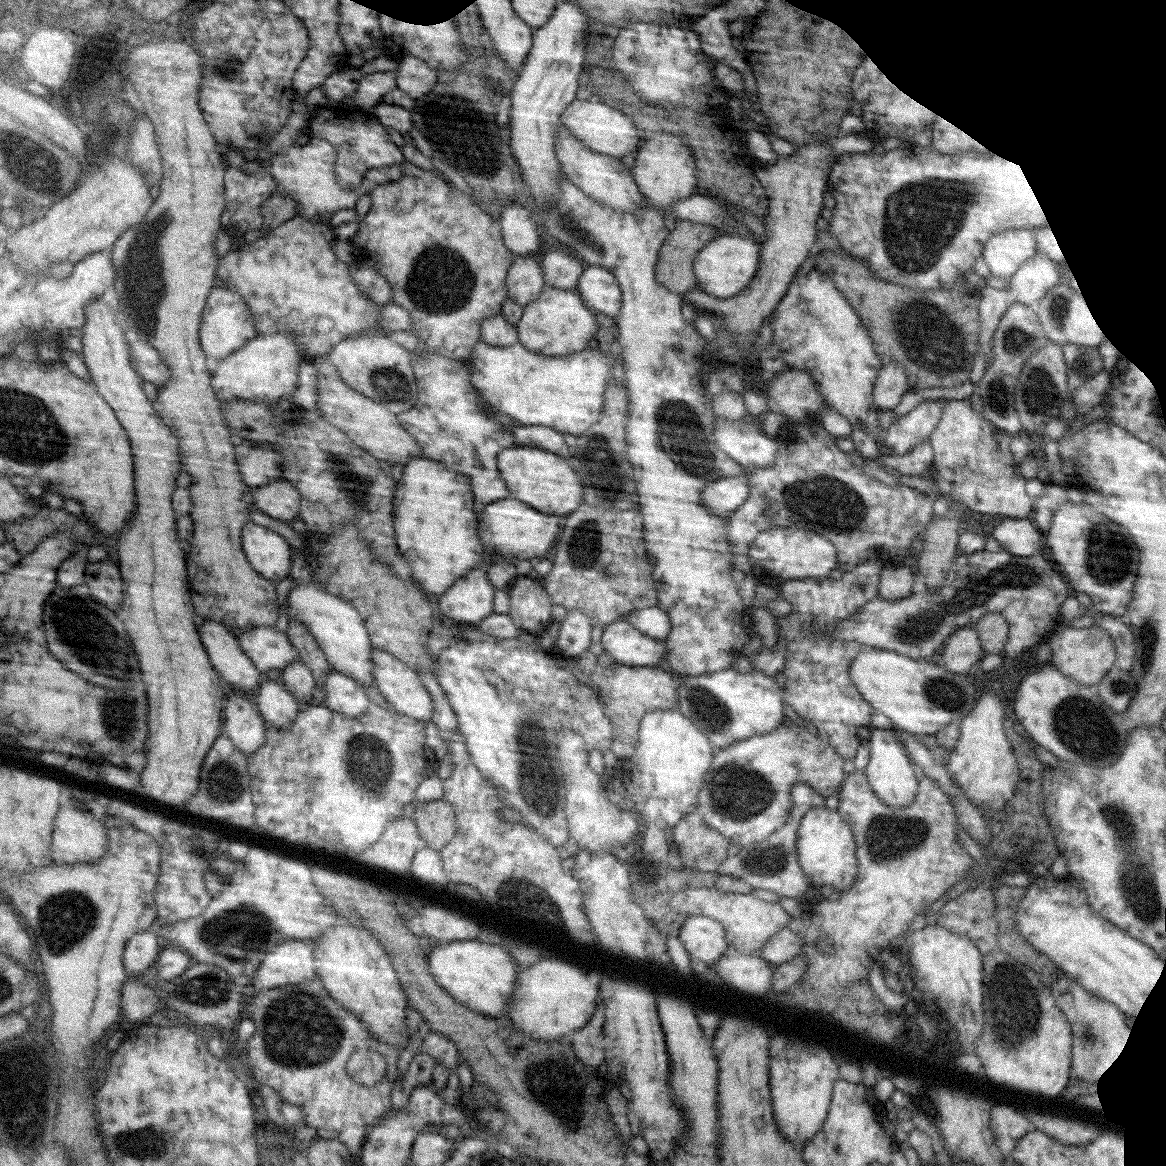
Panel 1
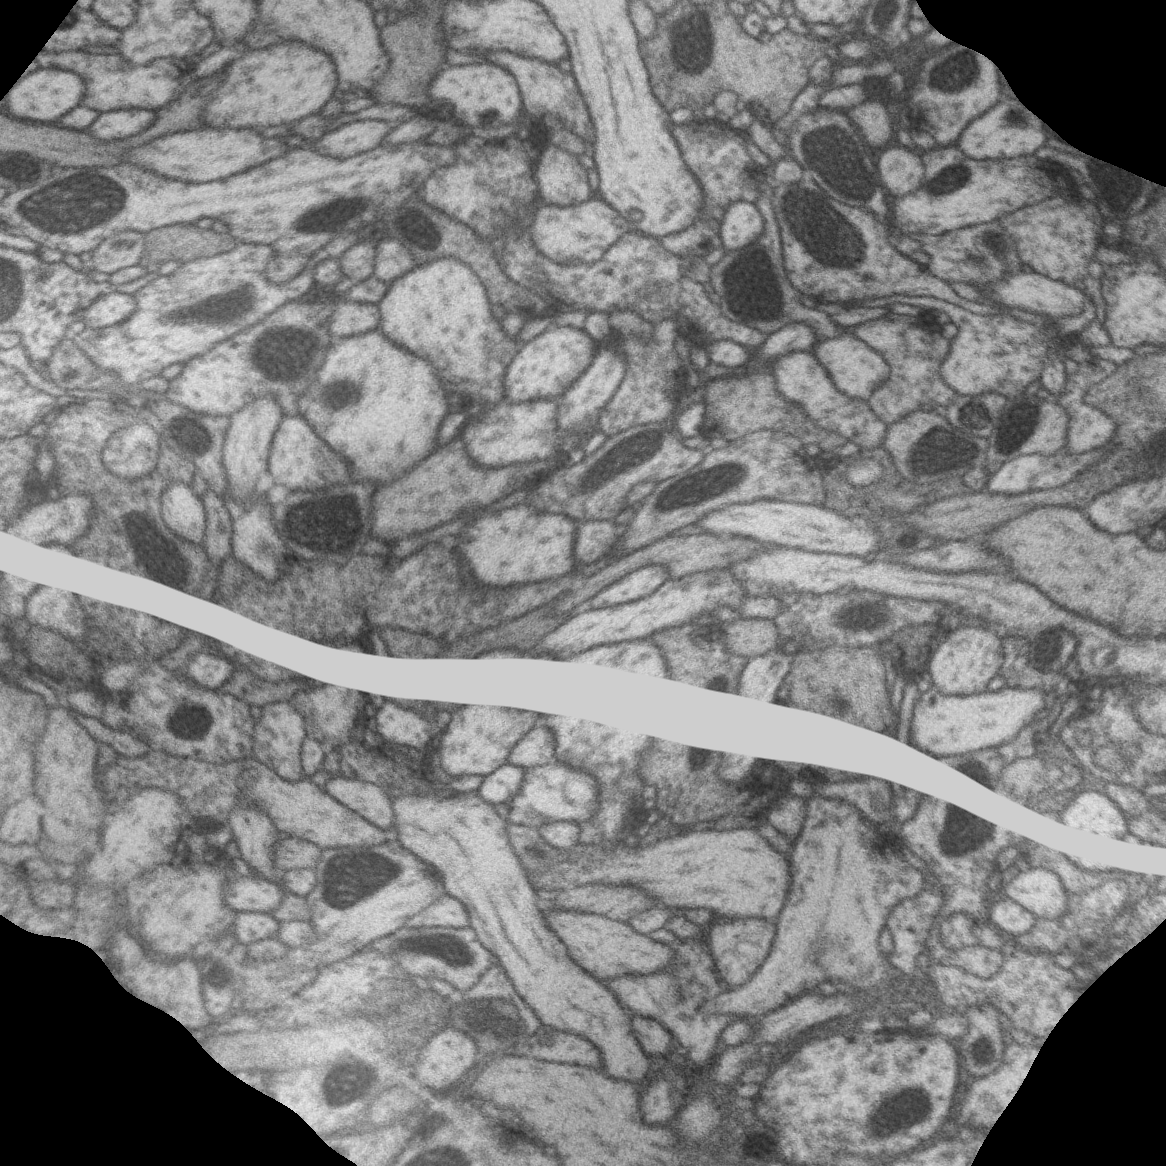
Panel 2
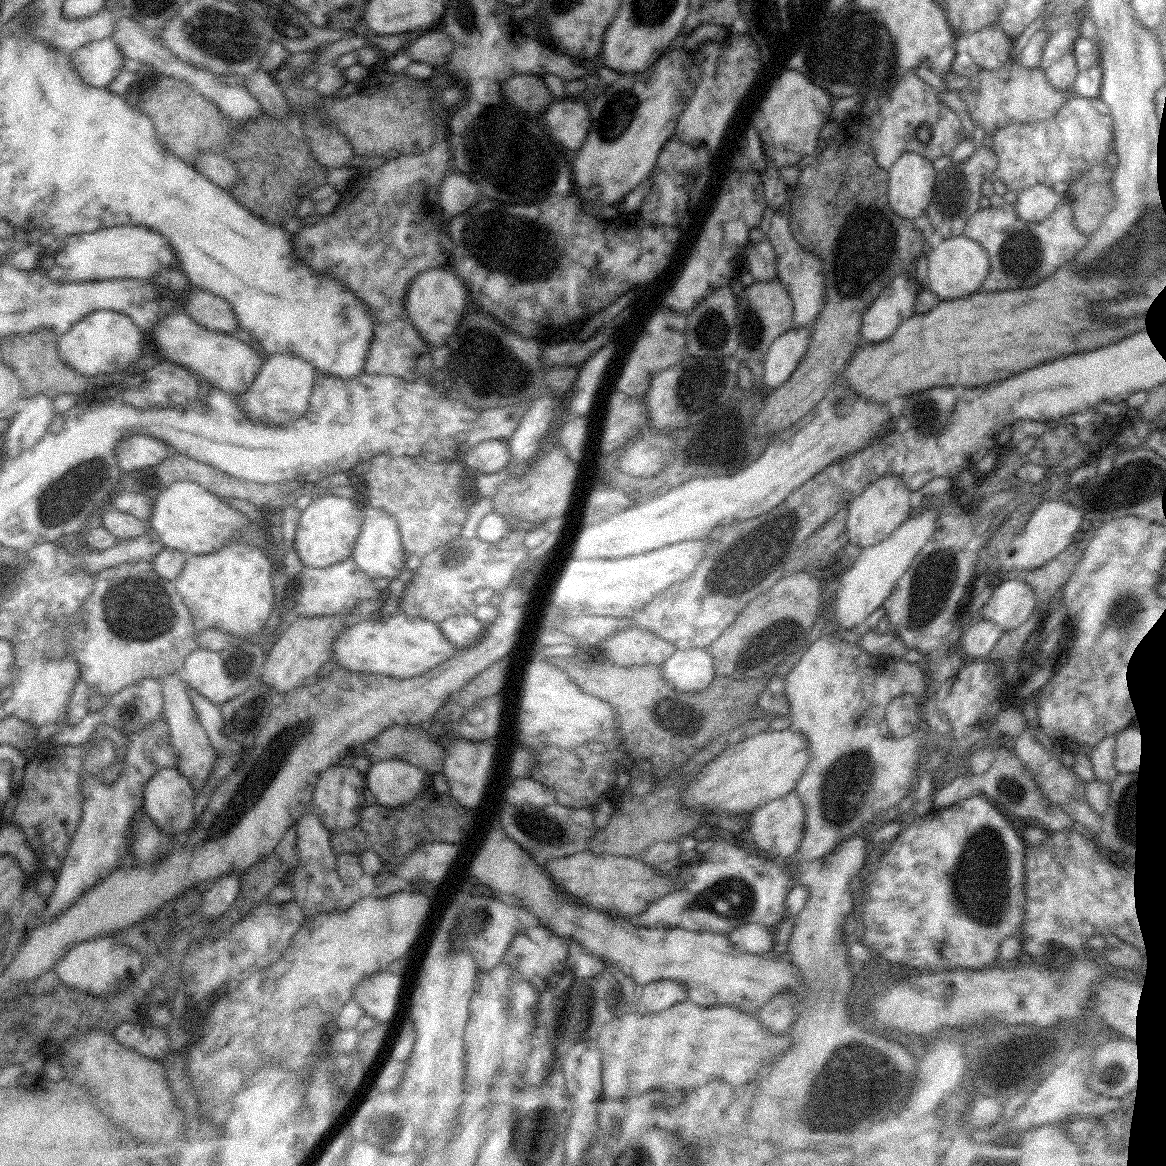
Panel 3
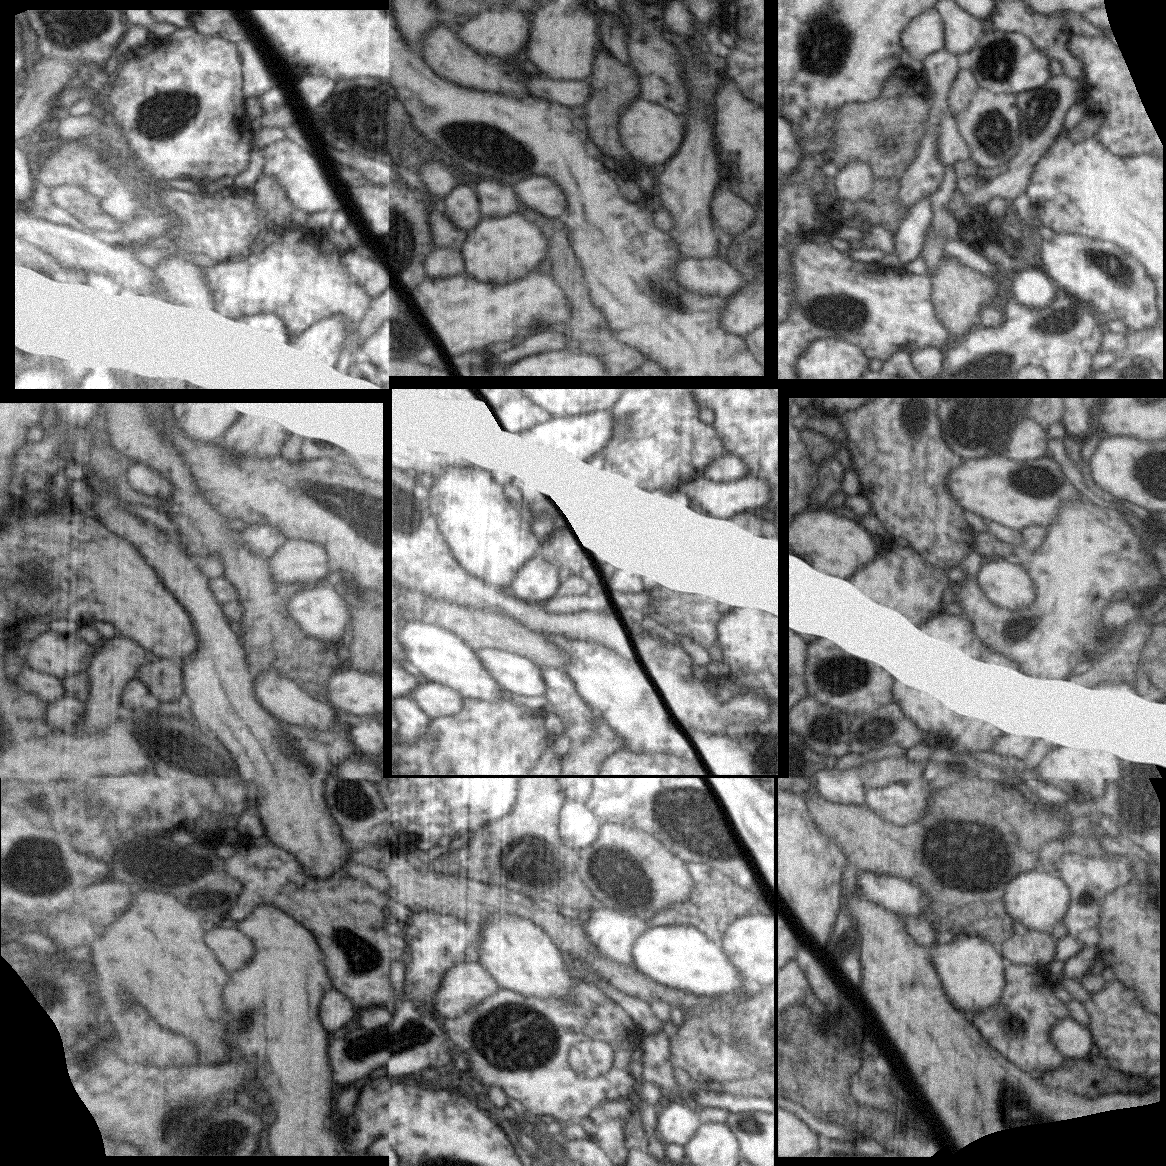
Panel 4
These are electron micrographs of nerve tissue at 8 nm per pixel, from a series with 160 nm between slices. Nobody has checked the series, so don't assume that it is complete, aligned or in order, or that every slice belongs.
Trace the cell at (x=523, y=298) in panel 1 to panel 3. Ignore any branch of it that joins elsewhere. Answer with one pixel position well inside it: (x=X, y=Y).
(x=123, y=525)

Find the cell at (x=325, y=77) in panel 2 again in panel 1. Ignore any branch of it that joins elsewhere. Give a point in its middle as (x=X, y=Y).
(x=597, y=125)

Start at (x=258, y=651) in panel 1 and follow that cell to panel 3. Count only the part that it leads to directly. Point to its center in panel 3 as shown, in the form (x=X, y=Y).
(x=475, y=768)

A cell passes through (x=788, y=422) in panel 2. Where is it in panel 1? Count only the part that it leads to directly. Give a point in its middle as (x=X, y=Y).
(x=625, y=694)

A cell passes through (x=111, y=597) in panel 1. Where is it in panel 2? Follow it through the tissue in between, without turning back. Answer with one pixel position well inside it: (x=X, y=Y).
(x=290, y=853)

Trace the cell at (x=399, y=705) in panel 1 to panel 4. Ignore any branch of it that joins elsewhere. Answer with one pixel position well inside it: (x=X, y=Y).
(x=513, y=673)

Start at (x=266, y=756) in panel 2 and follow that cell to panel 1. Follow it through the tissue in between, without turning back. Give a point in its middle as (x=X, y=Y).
(x=257, y=465)

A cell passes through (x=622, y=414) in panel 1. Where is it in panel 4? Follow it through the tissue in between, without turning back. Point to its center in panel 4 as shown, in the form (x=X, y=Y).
(x=587, y=326)

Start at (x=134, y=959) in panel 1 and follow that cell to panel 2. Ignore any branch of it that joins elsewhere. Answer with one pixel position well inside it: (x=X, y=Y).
(x=654, y=1039)

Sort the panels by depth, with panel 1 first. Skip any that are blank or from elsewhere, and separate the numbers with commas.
1, 4, 3, 2

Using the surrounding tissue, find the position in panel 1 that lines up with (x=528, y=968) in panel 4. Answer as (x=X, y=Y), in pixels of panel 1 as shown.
(x=345, y=955)

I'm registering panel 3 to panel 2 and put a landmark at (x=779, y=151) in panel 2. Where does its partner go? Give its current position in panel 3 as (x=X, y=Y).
(x=434, y=179)

